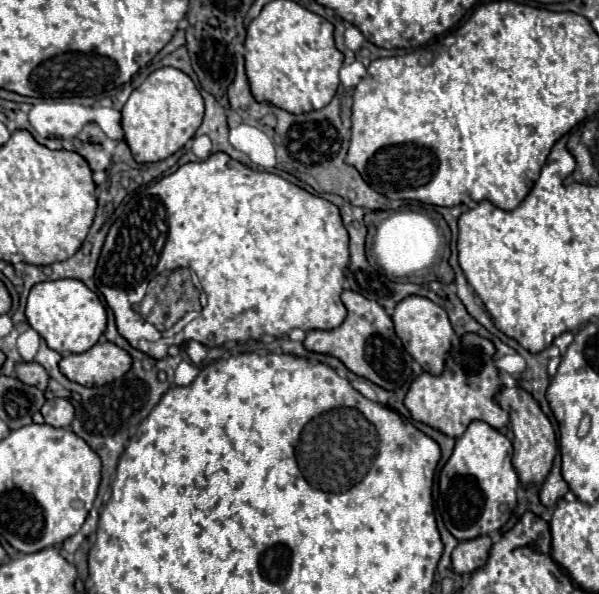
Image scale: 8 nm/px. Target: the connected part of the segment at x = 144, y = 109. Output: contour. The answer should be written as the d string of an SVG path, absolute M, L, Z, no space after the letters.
M162 67L148 75L148 79L132 91L130 99L122 107L124 139L132 151L136 163L162 161L182 149L188 139L194 137L204 117L204 101L194 81L180 69Z

